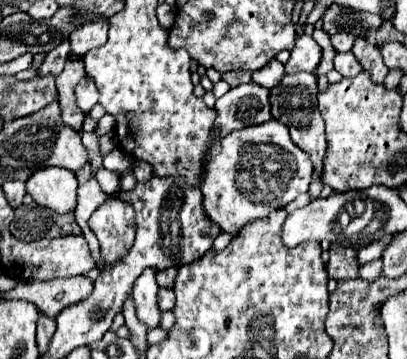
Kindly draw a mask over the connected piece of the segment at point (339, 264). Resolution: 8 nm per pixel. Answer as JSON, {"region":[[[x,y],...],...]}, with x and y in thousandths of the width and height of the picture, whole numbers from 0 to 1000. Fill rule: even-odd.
{"region":[[[811,685],[811,730],[801,741],[801,758],[821,780],[845,774],[880,774],[880,730],[875,730],[875,696],[845,691],[845,685]]]}

